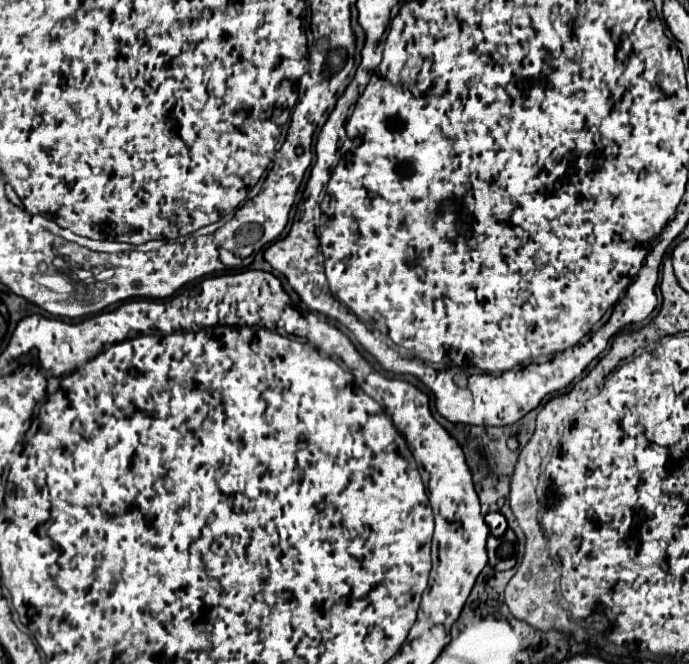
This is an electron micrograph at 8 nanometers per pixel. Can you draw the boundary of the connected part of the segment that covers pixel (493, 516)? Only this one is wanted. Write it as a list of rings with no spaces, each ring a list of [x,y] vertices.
[[[501,512],[487,514],[485,522],[487,522],[487,526],[489,526],[489,530],[491,530],[493,536],[503,536],[505,530],[507,530],[507,520],[505,520],[505,516]]]

